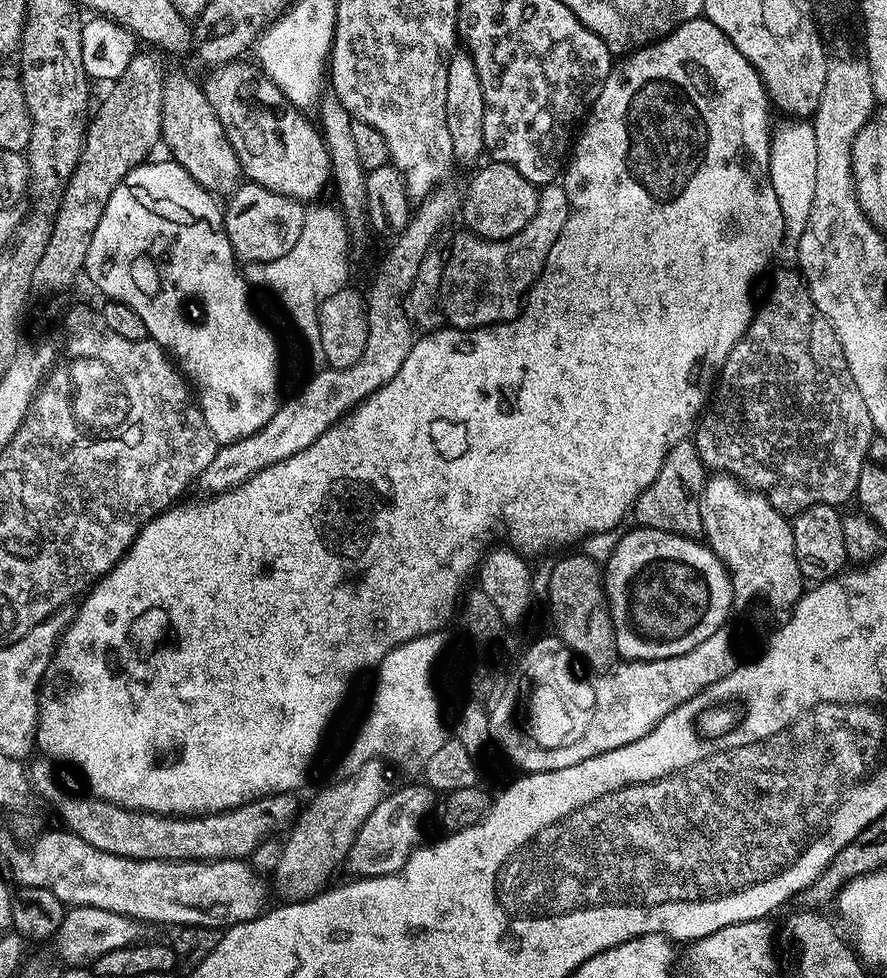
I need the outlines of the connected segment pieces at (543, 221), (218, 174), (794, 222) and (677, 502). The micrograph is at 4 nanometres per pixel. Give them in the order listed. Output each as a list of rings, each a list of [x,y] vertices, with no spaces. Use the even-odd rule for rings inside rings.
[[[563,183],[545,184],[539,189],[539,194],[538,210],[534,218],[530,218],[528,225],[509,240],[484,240],[475,234],[463,234],[464,236],[454,237],[452,245],[446,248],[440,303],[443,315],[451,327],[478,328],[486,324],[503,324],[504,321],[513,320],[515,316],[520,315],[522,301],[544,269],[550,246],[554,246],[558,234],[562,234],[562,226],[566,226],[566,218],[570,211]]]
[[[176,72],[163,77],[161,90],[161,137],[163,147],[169,148],[171,159],[181,164],[207,192],[224,198],[236,191],[242,180],[240,160],[214,114],[214,106],[204,97],[203,87],[188,76]]]
[[[788,122],[780,124],[770,132],[770,182],[774,186],[774,194],[778,194],[778,206],[782,206],[782,218],[787,239],[799,241],[802,230],[806,230],[806,222],[810,222],[810,206],[814,206],[814,177],[818,167],[818,142],[814,139],[812,124],[808,122]]]
[[[691,439],[673,446],[658,470],[658,478],[636,500],[635,523],[645,528],[661,528],[663,532],[673,532],[679,536],[700,538],[704,536],[702,522],[702,502],[706,483],[706,469],[700,451]]]

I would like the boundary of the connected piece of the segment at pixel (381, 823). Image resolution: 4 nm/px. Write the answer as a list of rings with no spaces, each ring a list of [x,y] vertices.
[[[417,782],[409,788],[400,788],[397,792],[389,791],[382,802],[378,802],[378,806],[374,806],[374,810],[366,818],[366,822],[362,822],[362,826],[358,830],[358,834],[352,843],[352,851],[350,853],[350,865],[357,877],[367,878],[369,876],[389,876],[394,874],[402,867],[410,858],[410,854],[415,852],[418,847],[416,839],[420,836],[420,831],[424,828],[424,819],[428,816],[428,811],[432,808],[433,789],[425,786],[423,783]]]

